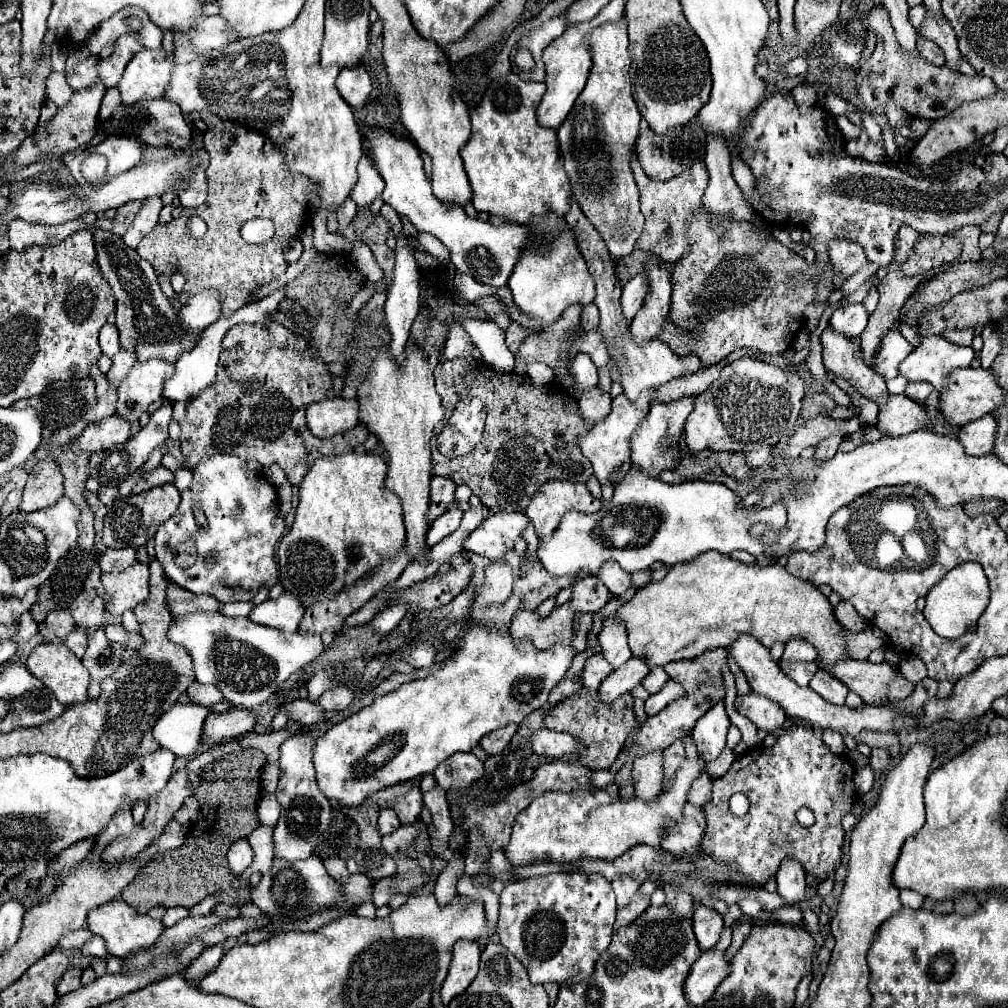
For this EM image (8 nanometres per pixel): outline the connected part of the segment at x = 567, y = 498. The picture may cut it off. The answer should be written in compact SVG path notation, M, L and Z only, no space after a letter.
M553 479L547 481L539 489L539 493L535 493L535 497L525 509L525 515L531 519L537 537L543 539L555 533L563 513L571 509L585 515L597 513L601 509L601 501L591 497L591 493L583 483Z

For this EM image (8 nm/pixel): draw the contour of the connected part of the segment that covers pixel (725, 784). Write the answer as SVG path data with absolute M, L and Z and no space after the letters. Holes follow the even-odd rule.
M803 725L789 727L777 737L773 747L755 747L737 757L737 761L745 763L733 763L723 777L713 779L711 801L703 805L707 827L699 857L673 857L673 853L667 853L665 849L637 845L615 861L575 861L567 865L549 861L523 865L523 869L511 869L511 873L525 879L569 871L573 865L581 873L599 873L607 881L613 881L617 875L631 875L639 883L645 879L657 879L659 885L671 883L705 905L711 905L713 901L713 885L763 887L771 877L775 877L781 861L787 857L797 859L811 877L823 879L833 875L843 857L841 847L845 831L841 827L841 817L847 815L855 803L855 767L851 761L831 753L821 737L817 737L811 727ZM737 791L745 793L751 801L751 807L743 817L731 815L727 807L729 795ZM799 807L809 807L813 811L813 827L801 827L797 823L795 813Z

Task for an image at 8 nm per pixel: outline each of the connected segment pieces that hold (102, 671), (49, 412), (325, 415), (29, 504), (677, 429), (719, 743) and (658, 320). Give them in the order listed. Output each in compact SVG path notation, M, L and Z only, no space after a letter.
M101 627L95 631L95 635L89 637L89 647L81 659L91 675L89 699L99 697L101 681L117 671L117 667L121 665L121 655L123 655L123 645L109 641Z
M87 377L79 381L53 381L39 397L17 401L13 407L33 407L43 421L43 437L51 437L59 429L71 427L95 403L95 383Z
M333 397L307 407L307 425L315 437L333 437L349 431L359 423L357 399Z
M45 459L37 463L29 471L29 479L25 483L21 511L31 513L45 507L55 505L63 497L63 475L55 461Z
M693 395L681 397L677 401L669 401L669 403L663 403L663 401L657 401L657 399L651 401L649 415L639 425L637 433L631 439L631 449L633 449L631 461L637 463L643 473L649 473L651 477L657 477L663 469L673 469L675 467L675 459L677 457L675 457L673 451L675 451L675 445L677 445L679 435L683 431L685 419L689 417L693 405L695 405L695 397Z
M717 701L693 727L691 737L697 745L699 755L705 759L705 763L719 757L719 753L725 749L725 735L731 721L725 713L723 701Z
M653 257L653 261L647 265L651 291L643 307L637 311L637 315L631 321L631 335L635 337L635 341L651 341L659 337L665 321L669 319L671 277L661 267L661 261L655 261L655 259L659 257Z

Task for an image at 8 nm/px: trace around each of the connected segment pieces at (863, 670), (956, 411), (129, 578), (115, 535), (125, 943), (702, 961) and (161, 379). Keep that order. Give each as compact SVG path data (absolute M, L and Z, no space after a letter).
M845 659L835 663L835 667L825 669L839 681L843 681L851 691L859 693L865 703L881 703L889 697L889 683L897 677L897 667L889 663L869 663Z
M965 367L965 369L955 369L953 373L949 373L947 389L941 395L941 411L951 425L961 427L961 425L967 425L969 421L975 421L987 413L1001 409L1005 405L1005 401L1007 401L1005 393L1003 393L1003 389L999 389L991 369Z
M135 563L121 573L103 573L101 583L105 587L105 607L111 615L123 615L127 609L135 609L149 595L149 567Z
M173 483L153 487L149 491L119 497L111 505L109 513L105 515L105 529L103 529L103 543L107 547L141 547L151 539L159 525L163 525L179 507L179 491Z
M113 899L105 905L99 905L89 911L89 929L91 933L99 935L107 943L107 951L115 957L127 957L129 953L137 949L145 949L157 941L157 937L163 933L163 923L157 919L151 919L149 915L135 913L123 899Z
M705 951L695 965L691 965L691 973L685 981L685 997L691 1007L703 1005L713 993L719 981L727 977L729 961L723 951Z
M149 359L145 363L135 363L121 383L117 399L117 415L129 423L137 423L147 407L161 399L165 381L175 373L175 365L165 359Z

